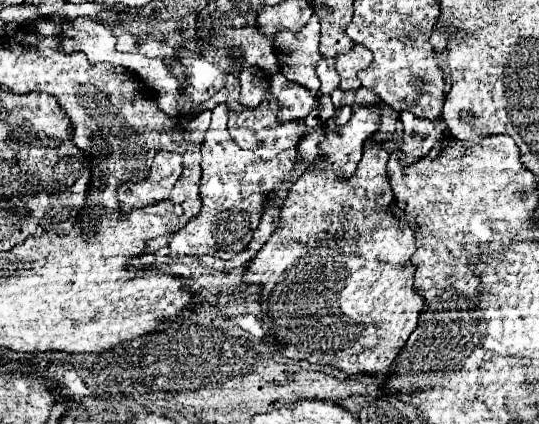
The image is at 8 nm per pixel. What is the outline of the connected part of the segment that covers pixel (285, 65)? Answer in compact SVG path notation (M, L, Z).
M312 16L300 32L282 30L274 38L274 54L278 56L280 72L296 82L306 86L314 96L318 96L320 82L316 76L316 62L322 58L318 52L320 40L320 22L318 16Z

